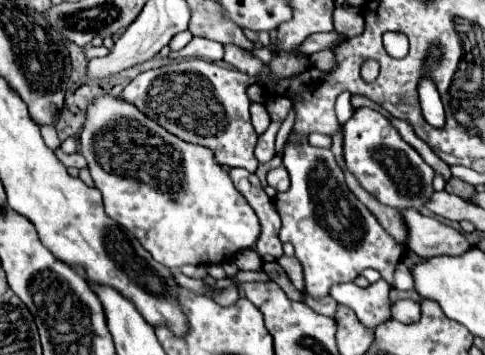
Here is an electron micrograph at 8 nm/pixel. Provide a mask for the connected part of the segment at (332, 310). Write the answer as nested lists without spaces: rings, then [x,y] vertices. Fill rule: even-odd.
[[[304,296],[302,302],[306,302],[310,308],[316,308],[316,312],[322,312],[326,316],[334,316],[338,310],[338,302],[332,296],[324,296],[322,300],[314,300],[314,298]]]

